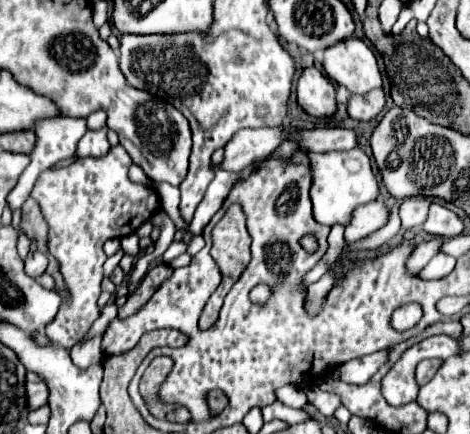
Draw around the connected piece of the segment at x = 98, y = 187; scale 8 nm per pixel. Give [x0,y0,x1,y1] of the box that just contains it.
[31,144,159,348]

